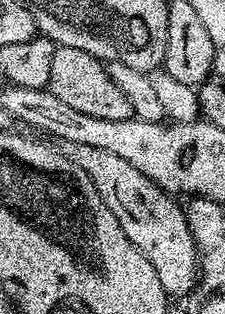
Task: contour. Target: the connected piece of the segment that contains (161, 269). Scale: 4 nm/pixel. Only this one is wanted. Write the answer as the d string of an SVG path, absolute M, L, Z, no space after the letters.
M75 144L75 151L71 151L70 158L90 176L94 187L101 194L101 199L105 201L109 211L117 217L118 224L129 237L129 241L145 253L167 295L169 297L189 295L197 285L198 255L183 207L179 205L176 207L172 196L117 153L96 149L93 145Z

